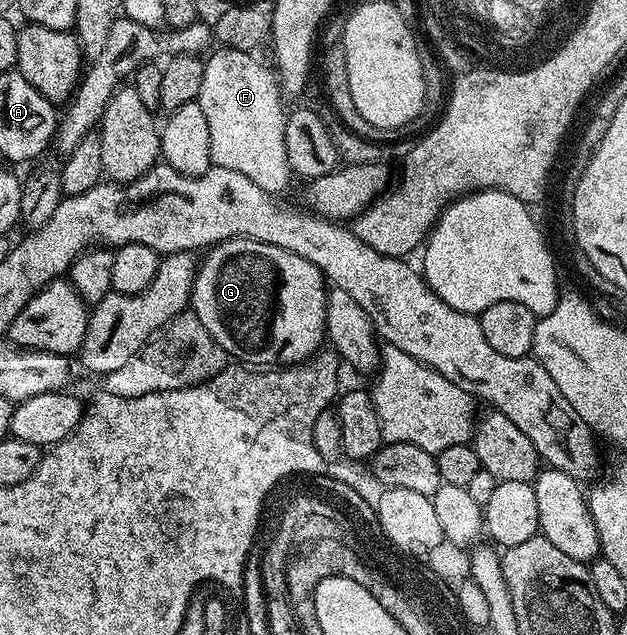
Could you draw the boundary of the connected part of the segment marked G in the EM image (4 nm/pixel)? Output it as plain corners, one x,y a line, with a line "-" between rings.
233,236
230,240
220,240
218,244
212,244
206,249
207,257
201,260
195,274
195,284
191,287
190,307
193,309
196,318
213,334
213,338
223,349
228,357
237,359
239,362
246,362
251,366
290,366
302,364
305,360
310,360
316,352
320,351
325,344
326,333
326,296
329,289
328,281
325,279
323,271
313,262
285,250
281,246
266,244
260,240
249,240
245,236

